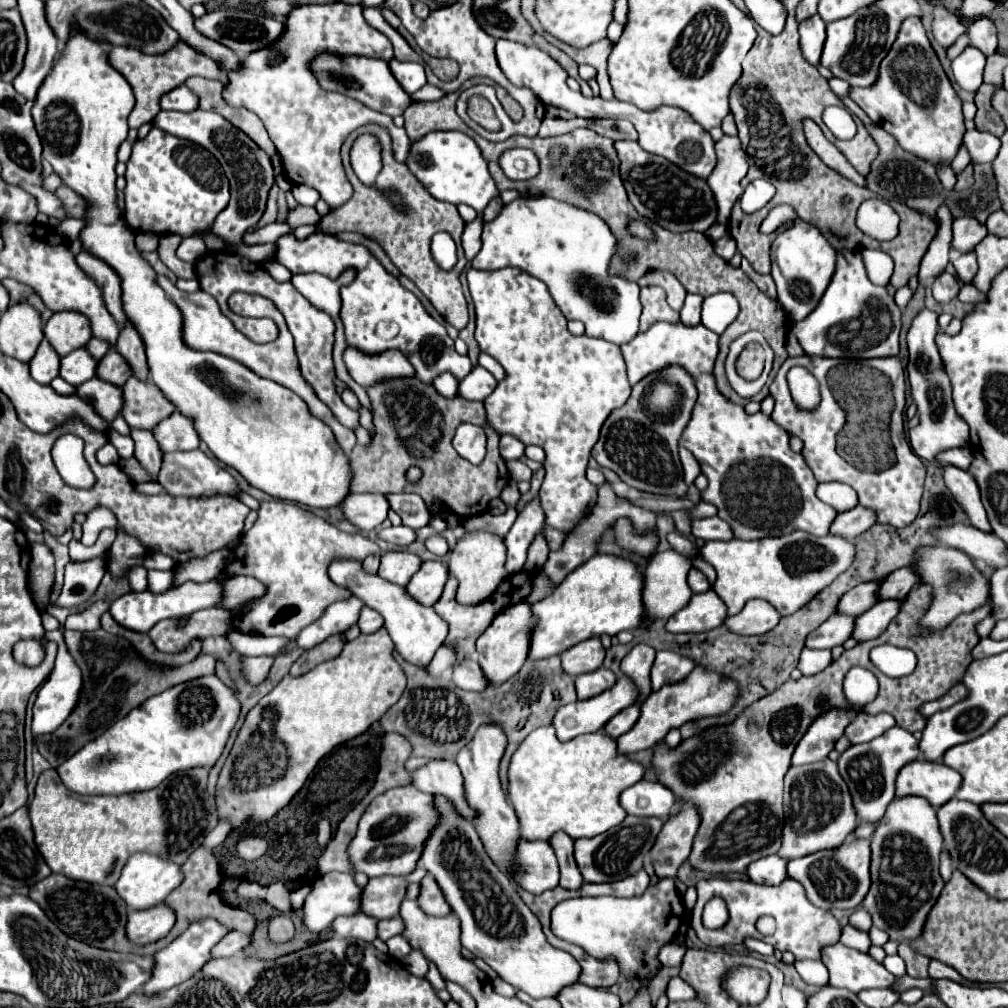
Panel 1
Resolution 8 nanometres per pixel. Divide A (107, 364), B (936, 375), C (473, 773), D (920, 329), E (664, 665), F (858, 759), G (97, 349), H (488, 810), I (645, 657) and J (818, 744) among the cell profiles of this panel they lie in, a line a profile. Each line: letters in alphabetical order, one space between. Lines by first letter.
A
B D
C H
E
F
G
I
J

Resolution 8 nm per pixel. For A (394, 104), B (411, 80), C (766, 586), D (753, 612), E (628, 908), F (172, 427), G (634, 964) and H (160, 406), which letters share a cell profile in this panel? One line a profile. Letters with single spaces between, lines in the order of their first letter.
A
B
C
D
E G
F
H

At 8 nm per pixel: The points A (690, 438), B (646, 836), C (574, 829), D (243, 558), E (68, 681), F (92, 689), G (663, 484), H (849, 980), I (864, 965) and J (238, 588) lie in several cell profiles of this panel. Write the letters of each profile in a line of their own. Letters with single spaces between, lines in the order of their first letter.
A
B
C
D
E
F
G
H I
J

